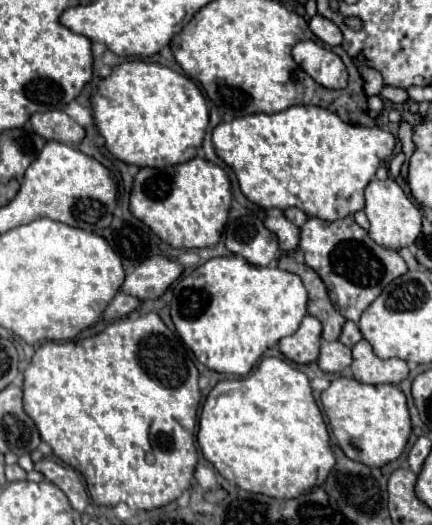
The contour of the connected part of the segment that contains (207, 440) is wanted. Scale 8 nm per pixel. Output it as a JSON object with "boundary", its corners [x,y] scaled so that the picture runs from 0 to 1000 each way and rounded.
{"boundary":[[[609,680],[597,697],[588,701],[574,716],[565,720],[551,720],[551,724],[514,724],[505,728],[472,773],[468,773],[468,789],[463,789],[463,815],[458,815],[458,827],[454,827],[454,838],[463,846],[463,857],[472,865],[472,872],[532,918],[532,922],[546,922],[551,930],[560,933],[574,933],[574,937],[588,937],[588,941],[611,941],[611,945],[630,945],[630,949],[648,949],[648,952],[662,952],[662,949],[690,949],[694,941],[722,933],[731,926],[731,910],[736,910],[736,895],[745,888],[745,880],[759,880],[759,891],[755,891],[755,903],[759,895],[773,888],[773,865],[769,865],[769,853],[759,846],[759,815],[750,808],[750,796],[745,796],[745,785],[741,777],[731,773],[727,758],[722,758],[722,743],[718,743],[718,728],[708,720],[708,712],[699,712],[688,699],[667,693],[667,688],[653,680]]]}

